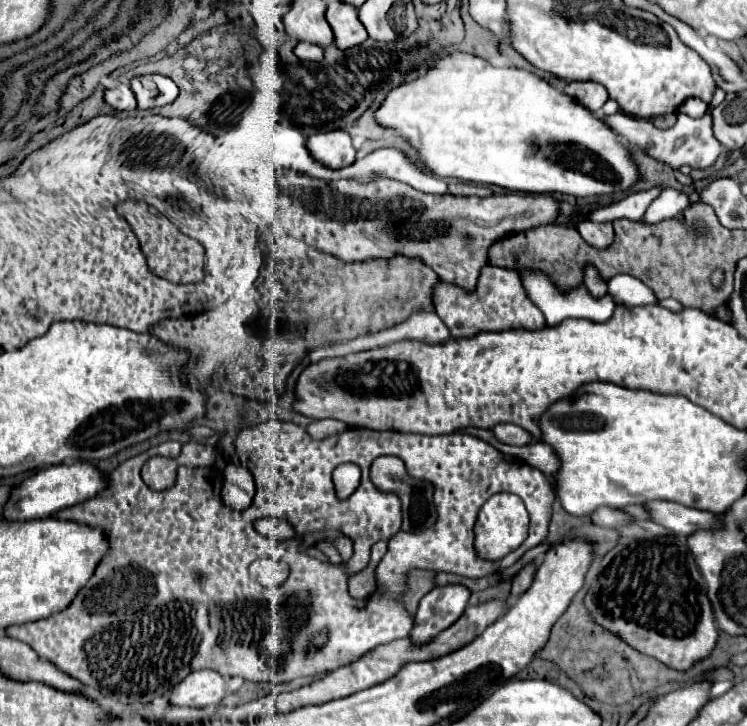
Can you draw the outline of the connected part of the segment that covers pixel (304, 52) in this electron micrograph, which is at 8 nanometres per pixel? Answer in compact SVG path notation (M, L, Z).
M298 42L298 46L296 46L294 52L296 52L298 58L304 58L304 60L320 60L322 46L310 44L310 42Z

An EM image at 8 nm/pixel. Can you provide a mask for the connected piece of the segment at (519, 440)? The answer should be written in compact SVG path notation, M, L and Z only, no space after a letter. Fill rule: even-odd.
M504 424L504 426L496 426L492 430L496 434L496 438L504 444L512 444L512 446L526 446L526 444L532 444L532 436L520 428L520 426L514 426L514 424Z

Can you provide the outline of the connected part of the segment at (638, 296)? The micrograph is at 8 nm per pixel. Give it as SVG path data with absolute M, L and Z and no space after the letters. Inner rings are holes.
M620 274L620 276L614 276L610 282L608 282L608 296L612 296L614 304L620 306L642 306L642 304L656 304L656 296L652 294L652 290L642 284L640 280L632 278L632 276L626 276L626 274Z

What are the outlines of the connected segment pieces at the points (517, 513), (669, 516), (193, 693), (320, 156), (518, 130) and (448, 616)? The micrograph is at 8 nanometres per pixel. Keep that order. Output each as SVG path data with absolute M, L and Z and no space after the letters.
M496 494L482 506L474 526L474 542L480 558L500 560L512 550L516 550L526 540L526 536L528 536L528 512L518 496Z
M650 500L644 504L644 508L650 514L650 520L672 530L674 534L692 534L698 528L716 528L718 516L710 512L696 512L696 508L688 508L676 502L666 500Z
M200 670L186 676L176 684L168 696L174 706L192 708L216 708L224 702L228 694L224 692L224 678L214 670Z
M344 130L314 134L306 140L306 148L316 162L332 170L352 164L356 156L356 150L352 148L352 140Z
M466 52L442 56L428 66L424 76L392 88L374 112L374 120L382 128L396 130L418 152L420 164L440 178L494 184L514 192L562 192L576 198L612 196L638 180L638 168L630 158L632 146L616 138L594 112L586 112L584 106L528 70L498 68Z
M444 586L430 590L420 600L408 638L412 638L416 644L428 644L462 616L468 606L468 598L470 590L464 586Z

